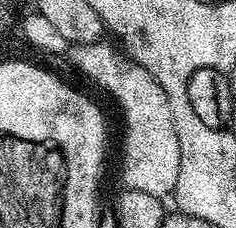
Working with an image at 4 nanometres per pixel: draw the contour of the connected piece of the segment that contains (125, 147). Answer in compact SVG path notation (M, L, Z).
M100 40L75 45L72 53L75 67L84 76L91 77L100 88L107 89L122 108L122 121L126 124L126 138L122 141L122 185L127 190L169 198L180 175L180 143L176 139L176 123L172 123L168 95L164 95L164 87L160 87L144 67L134 64L113 44L106 44L105 40Z

